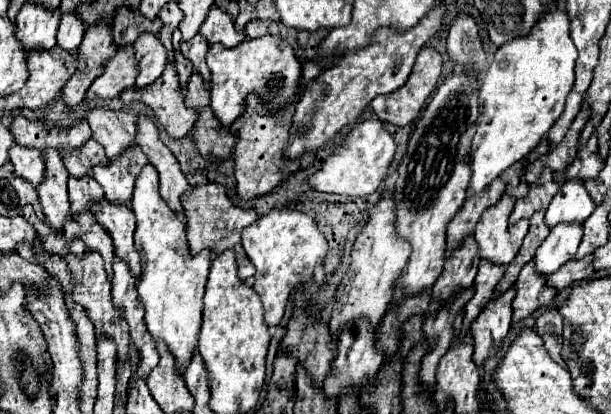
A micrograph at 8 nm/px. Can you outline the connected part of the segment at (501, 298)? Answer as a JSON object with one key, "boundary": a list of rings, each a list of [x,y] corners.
{"boundary":[[[506,290],[504,294],[494,294],[488,306],[478,314],[478,318],[470,326],[470,334],[474,338],[474,362],[482,372],[482,362],[492,356],[498,344],[510,330],[512,320],[512,300],[516,290]]]}

